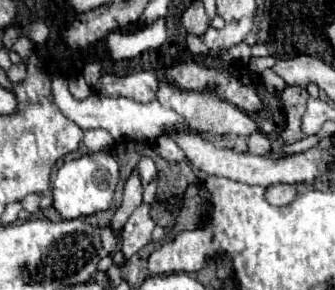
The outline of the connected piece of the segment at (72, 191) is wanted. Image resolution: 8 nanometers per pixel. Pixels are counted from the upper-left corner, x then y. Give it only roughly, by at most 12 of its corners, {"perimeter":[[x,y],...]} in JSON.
{"perimeter":[[108,151],[66,161],[54,179],[64,219],[110,207],[118,163]]}

